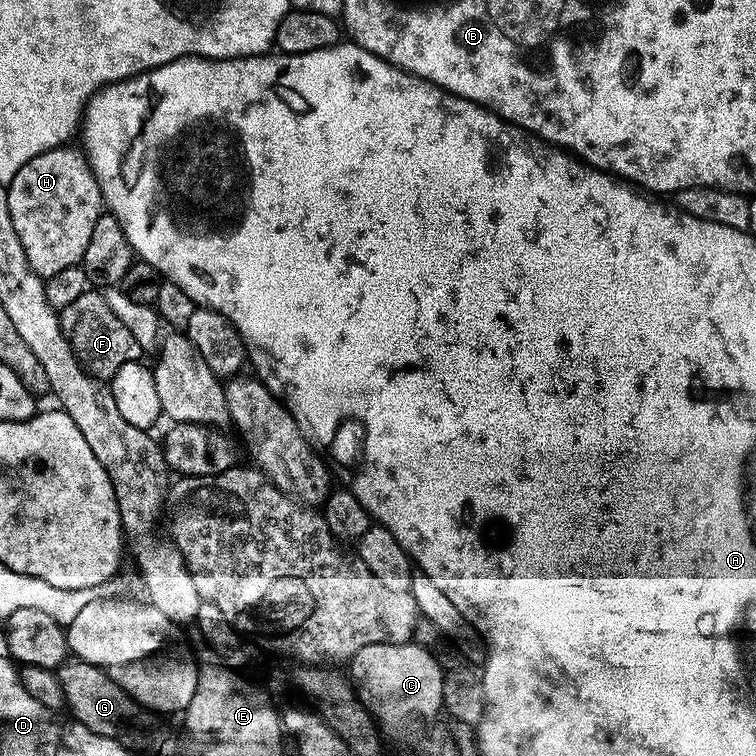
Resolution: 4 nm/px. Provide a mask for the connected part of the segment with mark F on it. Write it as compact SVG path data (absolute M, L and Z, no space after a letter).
M90 290L82 294L82 298L70 302L70 306L59 309L58 315L60 329L70 342L74 354L80 359L80 365L96 380L111 381L112 376L118 374L118 370L126 362L141 359L142 351L138 342L99 291Z

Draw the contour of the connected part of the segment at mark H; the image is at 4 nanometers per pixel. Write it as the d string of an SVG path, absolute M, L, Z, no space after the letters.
M61 146L30 158L14 174L12 181L6 185L8 189L8 205L10 219L14 222L14 230L18 230L18 238L22 242L22 250L26 250L26 262L41 278L58 274L61 270L77 267L86 254L86 246L90 246L90 233L94 231L94 222L105 211L104 195L96 181L96 175L88 164L87 155L79 147Z

